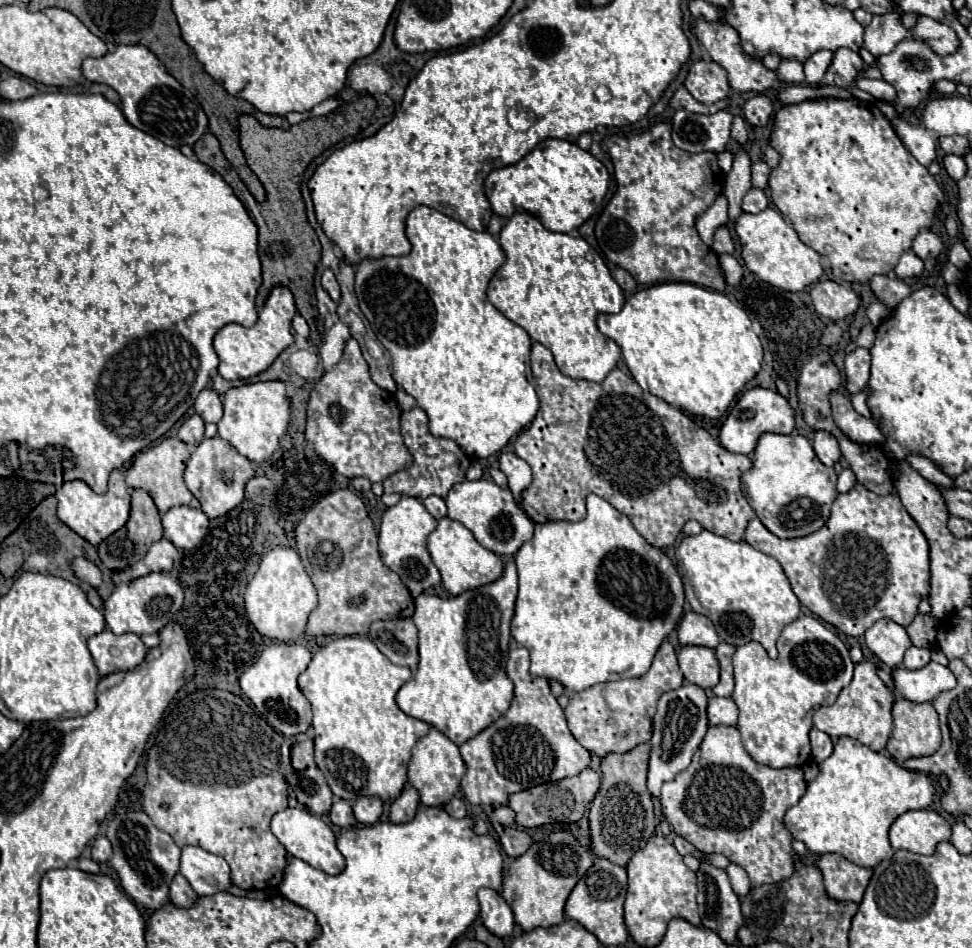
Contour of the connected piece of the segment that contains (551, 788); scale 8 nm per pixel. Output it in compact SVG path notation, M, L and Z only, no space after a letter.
M586 768L572 778L564 778L558 782L546 782L516 794L508 796L508 806L516 812L516 826L534 828L552 822L578 822L586 810L586 806L594 800L600 788L600 774Z

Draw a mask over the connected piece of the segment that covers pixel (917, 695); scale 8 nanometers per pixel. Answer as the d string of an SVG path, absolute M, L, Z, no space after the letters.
M930 662L918 670L898 668L894 672L896 692L912 702L930 702L940 692L952 690L956 686L956 678L948 666L938 662Z

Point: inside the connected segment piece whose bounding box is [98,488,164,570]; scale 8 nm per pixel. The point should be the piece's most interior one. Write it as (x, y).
(144, 528)

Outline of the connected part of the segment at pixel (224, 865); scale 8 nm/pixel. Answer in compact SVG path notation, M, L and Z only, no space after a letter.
M184 846L180 872L188 878L198 896L210 896L232 888L230 866L222 856L210 854L198 846Z

